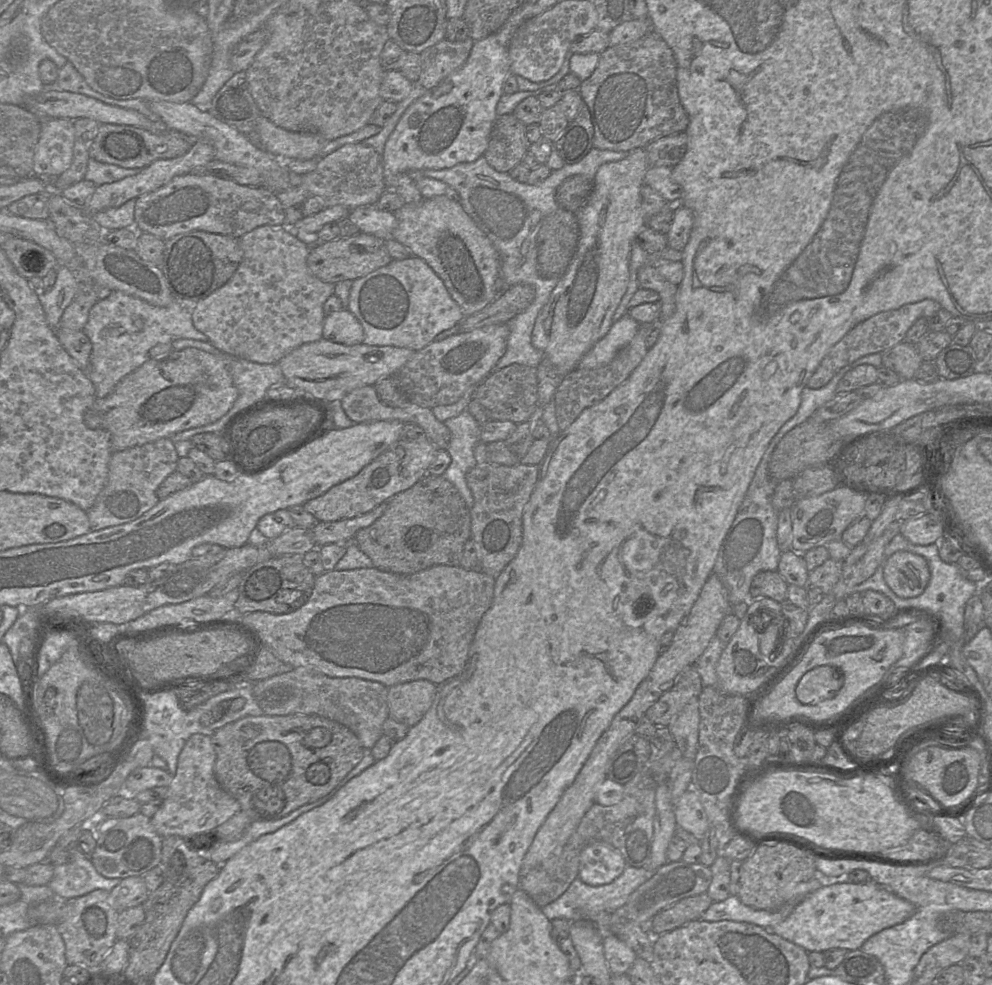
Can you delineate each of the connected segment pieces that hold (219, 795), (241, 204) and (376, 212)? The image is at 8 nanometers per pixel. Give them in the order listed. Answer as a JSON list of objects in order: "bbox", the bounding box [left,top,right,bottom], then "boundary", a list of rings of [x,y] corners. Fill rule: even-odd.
[{"bbox":[150,733,241,840],"boundary":[[[197,733],[186,741],[178,756],[176,773],[167,787],[167,797],[150,818],[152,826],[161,837],[176,835],[185,840],[206,837],[207,833],[212,834],[214,829],[241,810],[240,803],[217,782],[214,776],[215,760],[211,737]]]},{"bbox":[135,174,284,241],"boundary":[[[185,174],[136,199],[135,230],[155,235],[164,241],[191,231],[240,238],[264,225],[284,227],[284,212],[276,193],[266,187],[239,185],[210,175]]]},{"bbox":[347,206,398,240],"boundary":[[[362,206],[351,210],[347,217],[360,230],[361,233],[370,234],[389,240],[398,225],[392,212],[379,210],[376,206]]]}]

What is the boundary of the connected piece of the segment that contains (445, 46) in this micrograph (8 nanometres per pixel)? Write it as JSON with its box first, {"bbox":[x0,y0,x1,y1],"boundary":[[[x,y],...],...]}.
{"bbox":[419,37,474,90],"boundary":[[[468,37],[459,42],[443,39],[424,50],[421,55],[422,68],[419,80],[425,89],[431,90],[447,76],[461,68],[468,59],[474,40]]]}

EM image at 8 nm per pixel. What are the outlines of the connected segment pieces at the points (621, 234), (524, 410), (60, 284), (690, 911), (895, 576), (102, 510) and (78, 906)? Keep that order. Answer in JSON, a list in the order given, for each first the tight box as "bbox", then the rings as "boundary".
[{"bbox":[532,148,650,378],"boundary":[[[636,148],[619,161],[602,164],[594,177],[593,190],[586,204],[577,212],[580,236],[576,253],[566,272],[540,310],[532,333],[532,344],[544,353],[556,374],[564,378],[574,371],[582,357],[610,330],[614,313],[629,283],[629,261],[632,244],[647,225],[642,208],[641,188],[650,164],[645,148]]]},{"bbox":[474,364,538,424],"boundary":[[[511,364],[488,375],[477,387],[474,398],[484,407],[489,420],[515,424],[534,419],[538,408],[537,367]]]},{"bbox":[38,265,79,327],"boundary":[[[59,265],[53,287],[45,293],[38,294],[50,327],[58,327],[65,309],[78,293],[79,282],[73,273],[66,266]]]},{"bbox":[650,893,713,936],"boundary":[[[707,893],[684,898],[660,911],[651,921],[650,933],[659,936],[700,919],[713,900]]]},{"bbox":[883,551,930,598],"boundary":[[[897,551],[884,560],[883,577],[897,596],[913,598],[926,588],[930,571],[923,556],[909,551]]]},{"bbox":[86,438,179,531],"boundary":[[[161,438],[143,445],[113,452],[106,485],[93,506],[86,512],[91,531],[132,522],[152,509],[159,501],[156,491],[176,471],[179,456],[170,438]]]},{"bbox":[57,890,119,969],"boundary":[[[94,890],[84,896],[67,899],[62,909],[62,920],[57,930],[65,944],[68,965],[79,965],[87,969],[97,967],[116,942],[119,912],[110,904],[110,892]]]}]

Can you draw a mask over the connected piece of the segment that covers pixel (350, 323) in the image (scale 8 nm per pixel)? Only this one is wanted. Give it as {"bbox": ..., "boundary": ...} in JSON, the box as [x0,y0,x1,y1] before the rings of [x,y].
{"bbox":[322,309,364,345],"boundary":[[[342,309],[325,316],[322,337],[334,343],[358,345],[363,342],[364,330],[351,312]]]}

